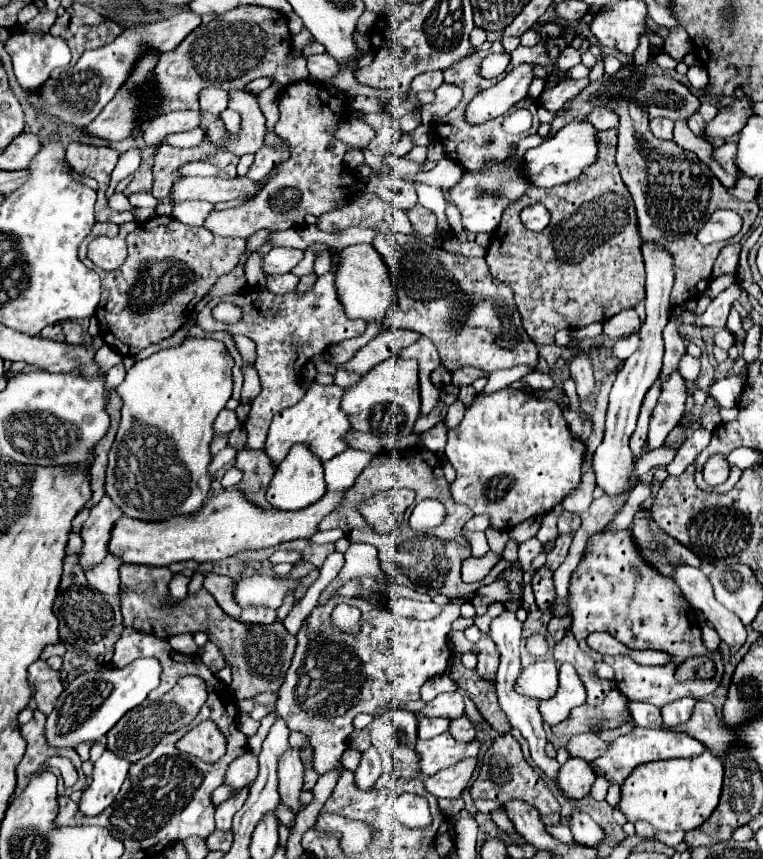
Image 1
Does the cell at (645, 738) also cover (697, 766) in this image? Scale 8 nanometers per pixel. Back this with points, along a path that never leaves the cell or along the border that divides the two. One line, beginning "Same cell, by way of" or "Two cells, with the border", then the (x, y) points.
Two cells, with the border (621, 786), (638, 765), (659, 760), (697, 757), (707, 750)

